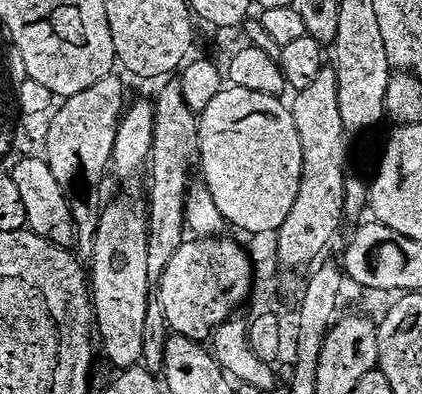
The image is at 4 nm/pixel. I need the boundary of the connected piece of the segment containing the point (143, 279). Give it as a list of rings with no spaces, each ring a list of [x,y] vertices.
[[[149,99],[138,100],[135,104],[133,101],[122,114],[112,157],[112,176],[122,183],[122,193],[103,207],[94,235],[94,249],[88,257],[88,287],[96,340],[102,343],[107,362],[115,364],[118,370],[133,368],[141,361],[144,314],[152,299],[152,282],[148,278],[144,173],[150,159],[153,126],[154,106]]]

